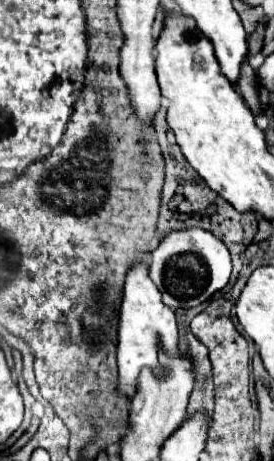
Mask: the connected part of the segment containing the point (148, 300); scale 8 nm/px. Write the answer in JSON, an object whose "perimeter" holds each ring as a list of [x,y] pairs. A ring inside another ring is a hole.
{"perimeter":[[[144,262],[134,264],[126,276],[124,284],[124,300],[120,308],[120,326],[118,326],[118,372],[120,384],[118,390],[128,398],[136,392],[136,378],[144,366],[154,368],[158,376],[166,374],[158,364],[158,342],[166,350],[166,354],[178,352],[178,326],[176,316],[170,306],[162,302],[162,294],[156,284],[148,276],[148,266]],[[160,338],[160,340],[158,340]]]}

